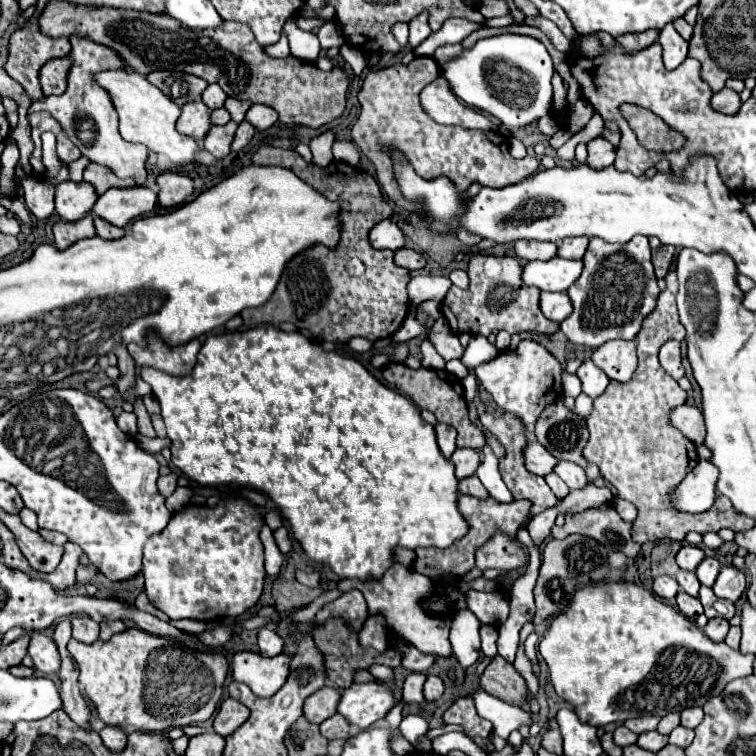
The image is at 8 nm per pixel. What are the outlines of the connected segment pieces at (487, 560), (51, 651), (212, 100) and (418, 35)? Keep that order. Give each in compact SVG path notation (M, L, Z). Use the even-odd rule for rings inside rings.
M497 532L483 548L477 552L477 568L483 572L487 568L515 570L527 562L525 552L517 540L509 540L505 534Z
M31 632L31 642L29 642L29 656L33 658L33 668L39 674L57 674L59 672L59 652L55 642L41 634L41 632Z
M209 84L209 86L203 90L201 98L203 98L203 102L205 102L211 110L215 110L215 108L221 108L221 106L223 106L227 94L221 90L219 84Z
M419 14L417 18L413 18L409 22L409 46L411 48L417 48L429 34L431 34L431 30L429 30L425 14Z

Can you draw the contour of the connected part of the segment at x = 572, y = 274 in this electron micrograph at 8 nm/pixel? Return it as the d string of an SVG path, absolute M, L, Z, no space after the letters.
M553 256L551 260L545 262L539 260L527 262L521 278L525 286L535 286L547 292L567 292L567 288L579 278L581 270L583 270L581 260L565 260Z

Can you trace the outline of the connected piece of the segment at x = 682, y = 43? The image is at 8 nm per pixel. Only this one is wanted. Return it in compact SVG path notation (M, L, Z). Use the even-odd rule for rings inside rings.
M667 24L659 32L659 44L663 46L663 62L667 70L677 68L687 58L687 40L673 28L673 24Z

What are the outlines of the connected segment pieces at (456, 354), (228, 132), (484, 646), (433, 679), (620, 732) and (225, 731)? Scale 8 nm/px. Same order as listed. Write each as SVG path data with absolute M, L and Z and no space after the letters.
M443 318L443 324L441 324L441 320L437 320L437 322L429 328L427 340L431 340L431 344L435 346L435 350L437 350L445 360L453 360L453 358L461 358L461 356L463 356L463 348L461 348L461 344L459 344L459 338L451 332L449 324L445 322L445 318Z
M227 122L225 126L213 126L205 140L203 140L203 146L205 150L209 150L217 160L225 158L231 150L231 140L235 136L235 130L237 130L237 122Z
M481 624L481 650L489 658L497 654L497 636L499 632L495 624Z
M427 676L427 682L425 682L425 688L423 688L423 692L425 692L425 700L427 702L435 702L435 700L439 700L441 696L443 696L443 680L439 678L439 676Z
M619 724L613 732L613 740L617 746L629 746L629 744L635 744L637 742L637 734L633 734L631 730L627 730L623 724Z
M227 698L227 700L223 700L223 704L221 704L221 708L219 708L219 712L217 712L215 720L213 720L213 728L215 728L215 732L219 736L229 736L247 718L249 718L249 710L241 702L237 702L233 698Z

